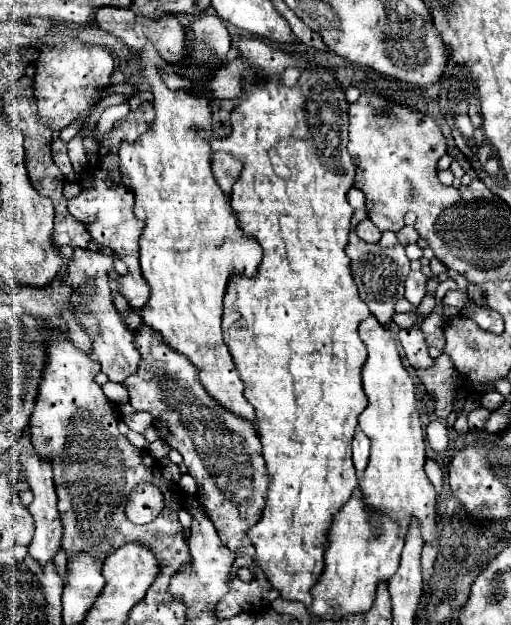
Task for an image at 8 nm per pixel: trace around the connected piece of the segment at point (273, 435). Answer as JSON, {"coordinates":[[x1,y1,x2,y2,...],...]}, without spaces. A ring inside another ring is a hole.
{"coordinates":[[253,35,239,37,239,41,235,43,235,49,237,49,237,57,247,61,251,65,251,69,259,75,259,79,255,83,243,81,243,99,231,111,231,133,225,139,213,137,211,147,213,147,213,151,225,151,241,161,243,169,233,183,231,207,235,209,235,213,239,217,239,225,241,225,243,233,255,237,259,241,259,245,263,247,263,259,257,267,257,273,253,277,245,277,241,273,231,273,229,283,227,283,227,291,223,297,223,307,225,307,223,309,223,337,225,337,225,343,227,343,231,355,233,355,235,367,239,369,239,375,243,377,245,397,255,407,257,433,259,433,259,439,263,443,263,457,265,457,267,471,269,471,267,503,265,503,265,509,261,513,261,519,253,527,249,527,247,537,255,547,255,565,265,573,271,587,275,587,283,599,301,601,305,607,309,607,313,601,311,589,319,581,323,567,325,567,323,553,327,549,327,529,331,527,331,515,335,513,335,509,339,509,343,503,347,503,347,499,351,497,351,493,359,485,359,481,355,477,353,459,351,459,351,439,355,435,357,417,367,407,367,397,363,393,361,377,359,377,359,369,363,367,363,361,367,359,367,349,357,335,357,325,361,319,365,319,369,315,369,309,367,309,365,301,361,301,361,297,355,289,355,281,351,277,349,261,345,255,345,245,347,245,347,237,351,231,351,217,353,217,353,209,347,203,347,191,353,185,353,177,355,177,355,169,357,169,355,159,347,151,347,125,349,125,347,123,347,107,349,107,349,103,347,103,345,91,337,83,335,75,331,75,331,71,321,71,321,65,317,65,313,61,307,61,291,51,275,49,267,41,253,37],[287,67,303,69,299,81,293,87,283,85,279,79,279,75]]}

